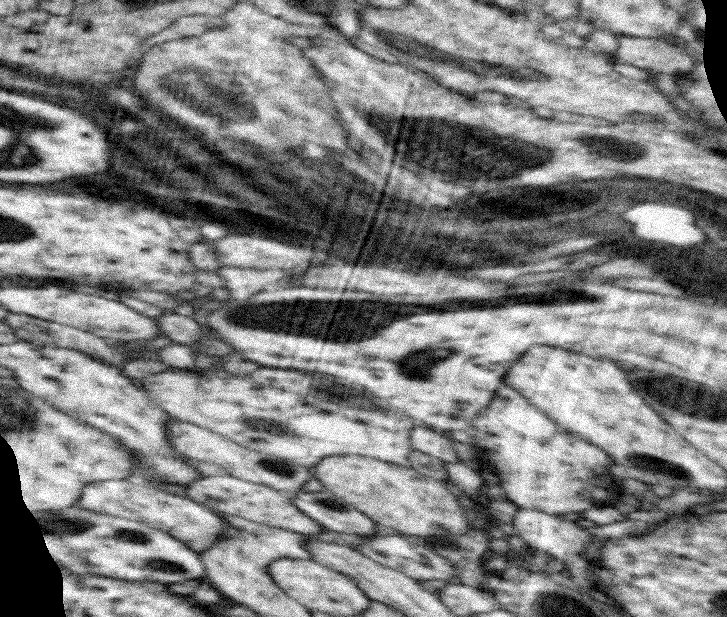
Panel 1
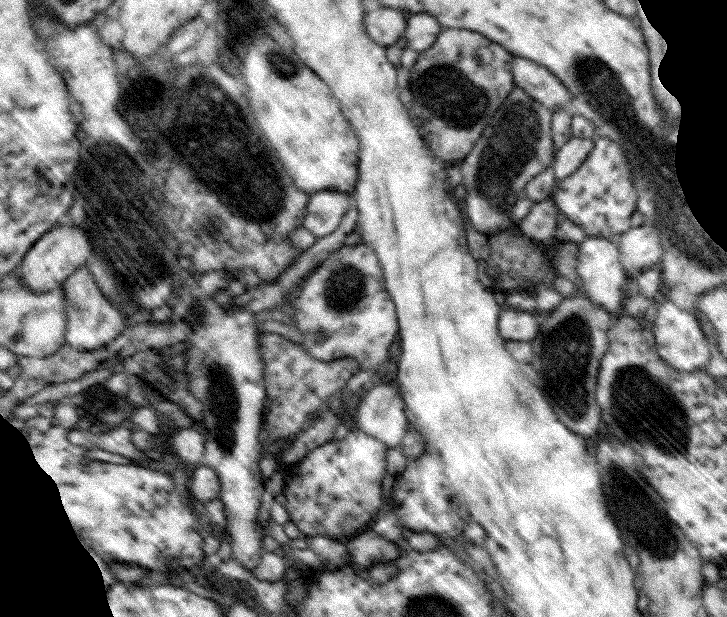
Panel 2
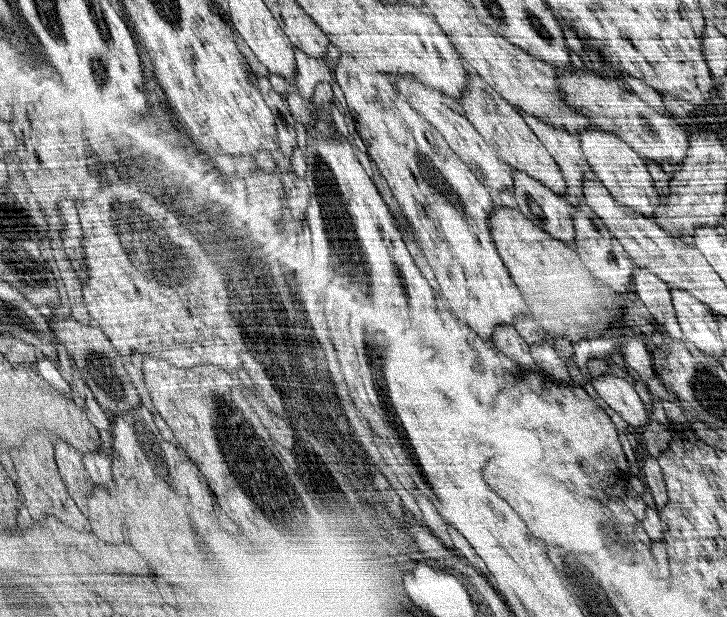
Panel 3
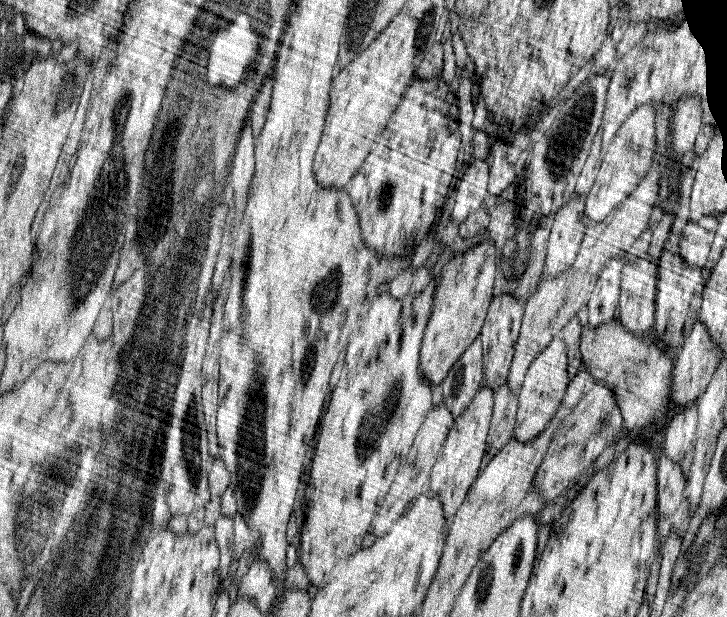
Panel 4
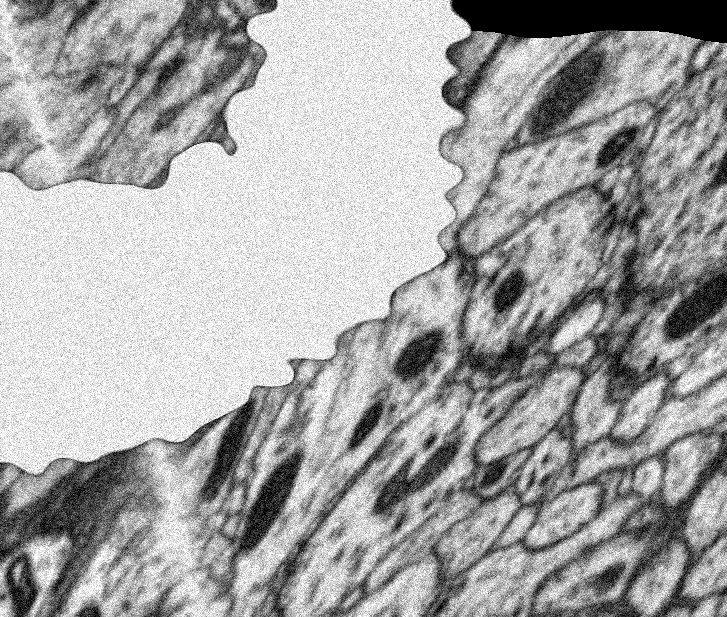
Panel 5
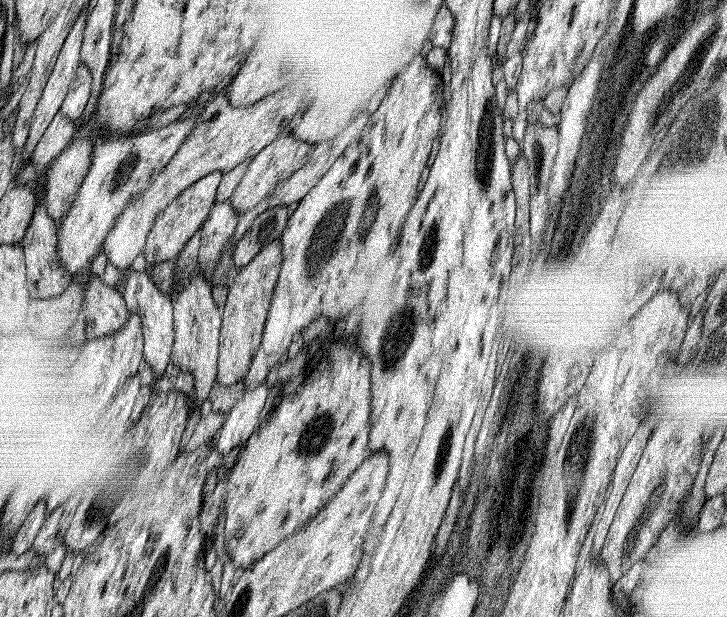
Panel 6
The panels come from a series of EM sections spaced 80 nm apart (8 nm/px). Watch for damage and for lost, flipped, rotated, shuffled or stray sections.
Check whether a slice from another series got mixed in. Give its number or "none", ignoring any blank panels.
2

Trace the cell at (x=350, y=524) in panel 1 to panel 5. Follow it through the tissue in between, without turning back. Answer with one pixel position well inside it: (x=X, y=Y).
(x=491, y=479)

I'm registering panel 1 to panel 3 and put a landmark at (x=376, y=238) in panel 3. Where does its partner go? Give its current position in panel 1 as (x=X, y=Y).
(x=304, y=350)

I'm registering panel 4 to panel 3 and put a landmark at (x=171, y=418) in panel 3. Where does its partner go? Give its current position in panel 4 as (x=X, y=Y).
(x=17, y=316)

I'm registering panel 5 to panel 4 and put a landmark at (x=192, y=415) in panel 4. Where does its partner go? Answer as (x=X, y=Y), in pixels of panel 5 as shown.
(x=249, y=419)

